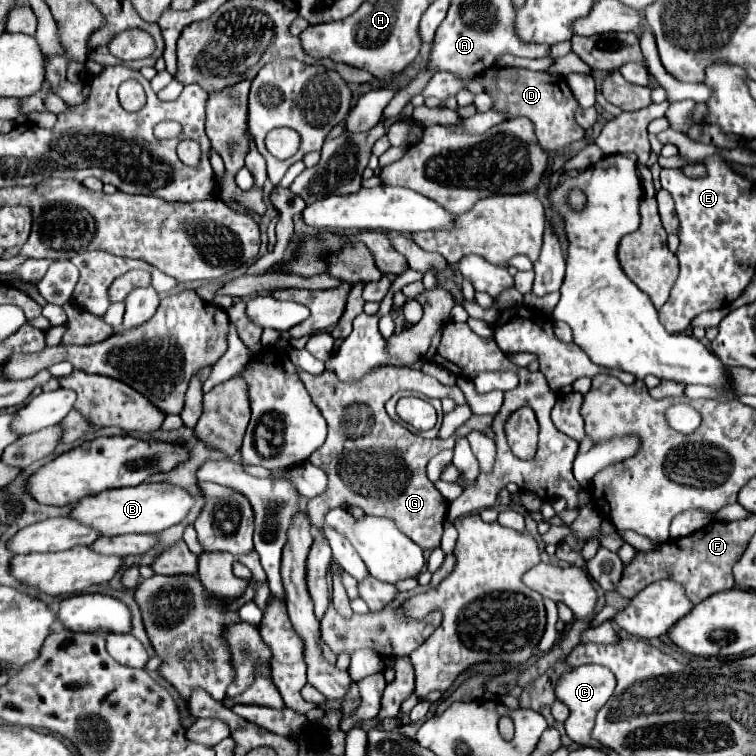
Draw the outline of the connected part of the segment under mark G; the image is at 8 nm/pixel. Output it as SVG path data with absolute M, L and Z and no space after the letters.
M409 366L371 368L367 376L353 384L341 382L337 374L329 370L319 376L307 374L303 370L299 370L299 374L303 376L313 402L321 408L321 414L329 426L325 444L309 456L309 462L323 468L329 480L327 490L307 502L307 516L311 524L319 528L319 524L323 524L325 512L349 502L361 506L365 514L391 518L397 528L423 550L439 548L447 504L439 490L431 484L431 480L427 480L425 466L435 454L453 448L457 438L467 436L471 430L485 430L487 426L491 426L495 414L471 416L463 426L457 428L457 432L449 440L425 440L419 434L413 434L401 424L393 422L385 412L385 402L395 392L406 390L428 398L448 397L456 404L465 404L464 394L456 385L445 386L433 376L427 376L421 370Z

